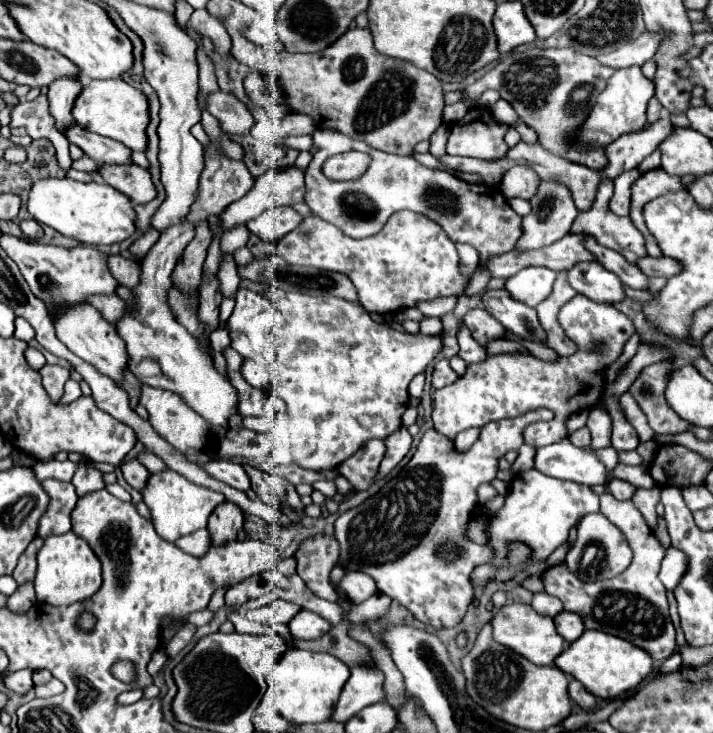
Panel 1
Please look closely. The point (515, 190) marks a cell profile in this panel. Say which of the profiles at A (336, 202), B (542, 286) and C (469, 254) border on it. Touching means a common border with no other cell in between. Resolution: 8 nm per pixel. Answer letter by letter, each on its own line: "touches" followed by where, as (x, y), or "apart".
A: touches (502, 193)
B: apart
C: apart

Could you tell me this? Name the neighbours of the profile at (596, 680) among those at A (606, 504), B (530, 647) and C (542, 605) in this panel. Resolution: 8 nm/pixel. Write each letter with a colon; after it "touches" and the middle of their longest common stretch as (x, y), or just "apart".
A: touches (625, 639)
B: touches (559, 654)
C: apart

